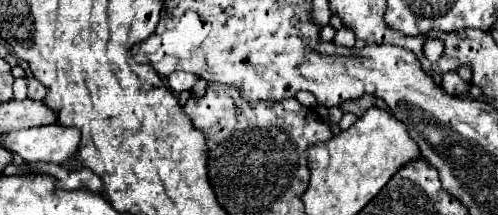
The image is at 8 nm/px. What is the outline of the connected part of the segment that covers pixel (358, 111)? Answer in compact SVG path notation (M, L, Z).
M364 94L362 98L358 98L358 100L346 100L342 106L340 106L340 110L342 112L352 112L352 114L356 114L356 116L362 116L370 106L374 106L374 96L372 94Z

